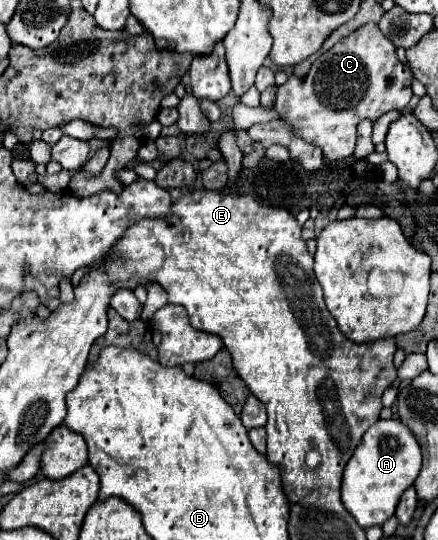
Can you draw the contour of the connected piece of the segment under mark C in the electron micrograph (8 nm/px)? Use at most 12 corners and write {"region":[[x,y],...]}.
{"region":[[367,23],[279,85],[273,109],[329,161],[401,111],[411,69]]}

